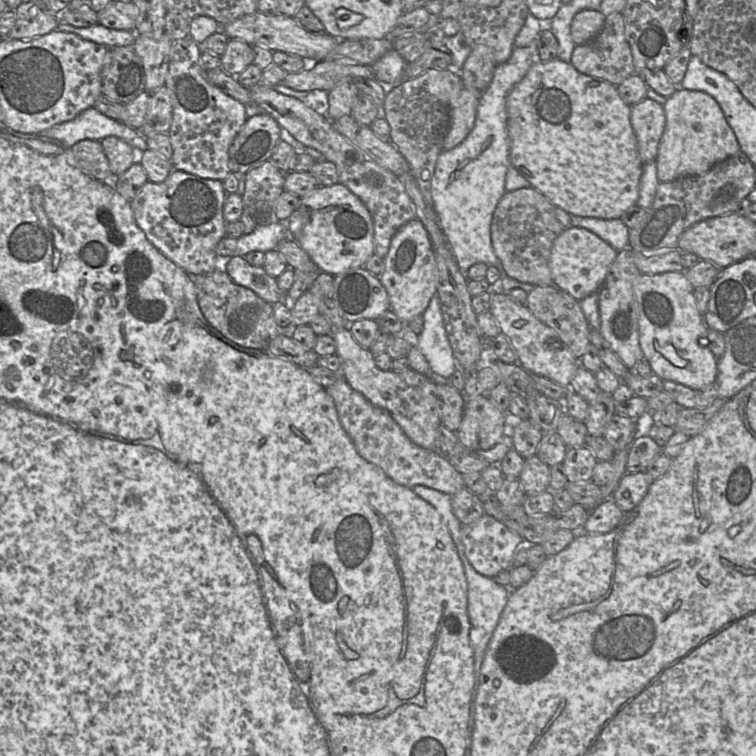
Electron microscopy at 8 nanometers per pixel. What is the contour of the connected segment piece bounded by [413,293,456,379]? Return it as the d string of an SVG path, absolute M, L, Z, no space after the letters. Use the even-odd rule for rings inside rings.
M437 293L422 315L423 330L417 337L413 337L413 346L417 346L424 354L432 372L449 379L456 370L456 359L447 336Z

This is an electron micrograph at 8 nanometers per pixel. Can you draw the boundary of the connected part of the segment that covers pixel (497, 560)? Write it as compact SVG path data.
M484 514L471 524L462 525L461 539L464 545L465 556L472 567L487 578L493 578L503 570L510 570L515 552L524 544L523 537L488 514Z

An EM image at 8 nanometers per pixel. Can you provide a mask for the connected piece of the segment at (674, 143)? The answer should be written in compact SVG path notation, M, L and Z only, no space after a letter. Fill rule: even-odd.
M677 90L663 105L666 125L656 157L659 182L707 173L716 164L741 152L735 133L717 101L696 90Z

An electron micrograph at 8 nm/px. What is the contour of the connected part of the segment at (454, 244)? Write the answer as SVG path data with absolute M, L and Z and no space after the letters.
M536 40L527 47L514 47L510 58L496 65L491 83L480 97L473 129L459 145L440 153L431 181L433 208L460 271L466 273L476 263L494 266L500 271L506 293L518 287L529 293L535 287L506 274L492 247L491 223L497 204L506 193L505 179L511 165L506 99L511 89L538 60L537 52Z

